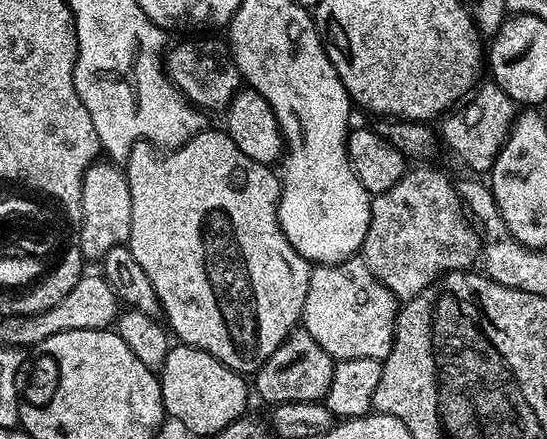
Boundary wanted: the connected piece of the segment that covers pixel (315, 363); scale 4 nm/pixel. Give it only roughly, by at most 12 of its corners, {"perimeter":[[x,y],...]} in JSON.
{"perimeter":[[302,328],[253,375],[270,404],[323,402],[336,359]]}

